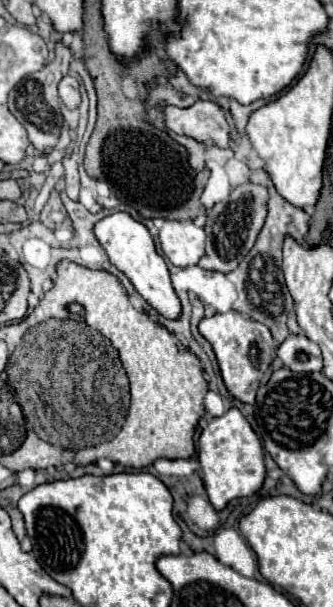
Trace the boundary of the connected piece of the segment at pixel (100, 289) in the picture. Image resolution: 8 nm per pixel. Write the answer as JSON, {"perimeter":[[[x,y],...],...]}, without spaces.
{"perimeter":[[[62,260],[58,264],[58,278],[54,288],[48,290],[46,298],[48,306],[34,308],[34,312],[20,322],[22,330],[52,318],[74,318],[68,306],[80,304],[84,308],[80,318],[90,328],[102,330],[102,334],[114,342],[128,376],[130,407],[126,426],[122,426],[114,440],[106,442],[106,458],[138,470],[150,466],[158,458],[192,458],[196,454],[194,432],[200,418],[204,416],[204,396],[208,392],[200,360],[180,342],[176,342],[174,334],[152,322],[144,312],[134,310],[128,296],[124,294],[124,288],[110,272],[88,270],[74,262]]]}

